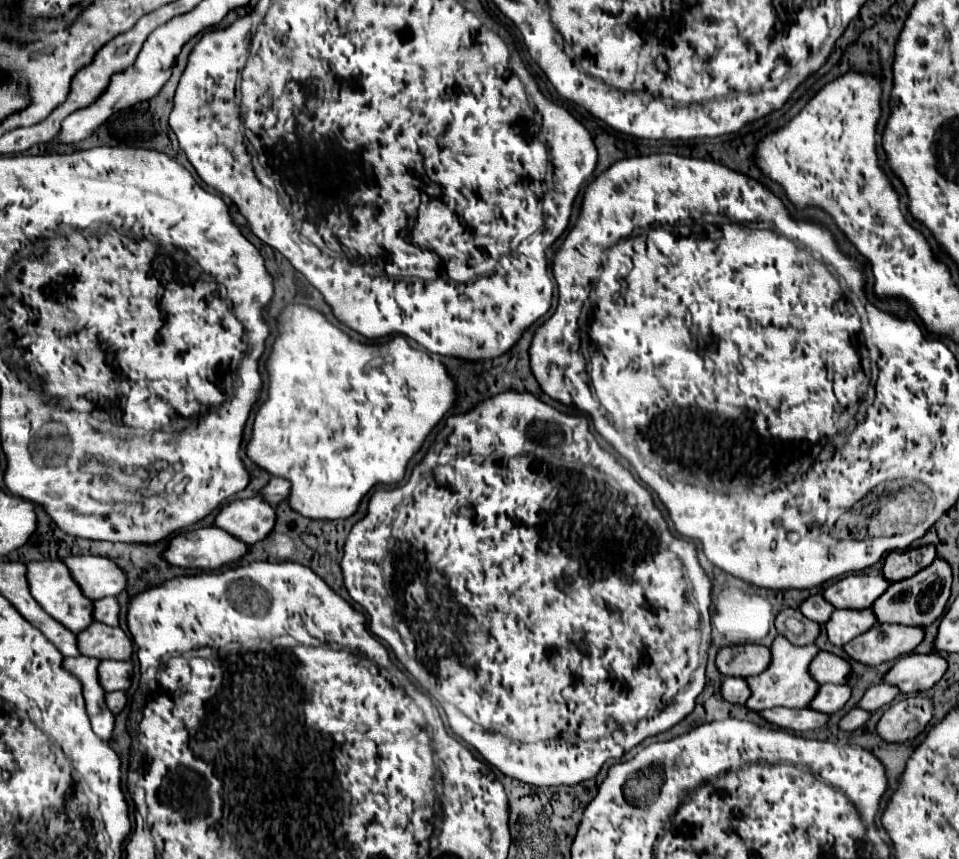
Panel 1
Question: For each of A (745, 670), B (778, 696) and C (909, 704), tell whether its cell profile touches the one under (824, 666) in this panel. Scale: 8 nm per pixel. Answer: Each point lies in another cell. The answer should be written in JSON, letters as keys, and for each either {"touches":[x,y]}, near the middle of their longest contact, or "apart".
{"A":"apart","B":{"touches":[811,673]},"C":"apart"}

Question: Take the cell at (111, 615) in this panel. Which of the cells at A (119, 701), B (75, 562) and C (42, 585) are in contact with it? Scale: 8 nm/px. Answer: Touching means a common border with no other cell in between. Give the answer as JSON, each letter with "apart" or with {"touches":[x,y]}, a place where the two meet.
{"A":"apart","B":{"touches":[105,597]},"C":{"touches":[93,611]}}

